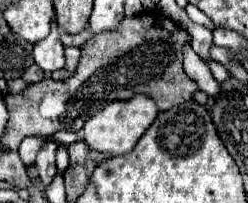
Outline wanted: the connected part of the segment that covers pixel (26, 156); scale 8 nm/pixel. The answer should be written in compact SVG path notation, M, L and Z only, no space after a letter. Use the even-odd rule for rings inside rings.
M26 138L26 140L20 144L18 154L20 154L20 160L24 162L24 166L34 166L38 148L42 148L42 144L44 144L44 138Z

